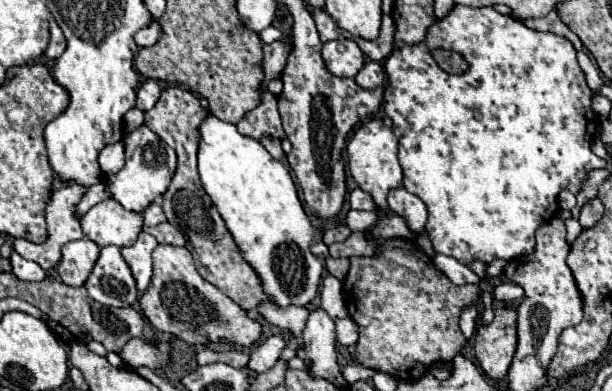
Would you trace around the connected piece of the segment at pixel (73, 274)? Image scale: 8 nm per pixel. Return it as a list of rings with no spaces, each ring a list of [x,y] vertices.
[[[87,237],[67,243],[63,247],[61,263],[57,265],[61,281],[71,287],[81,287],[87,281],[97,257],[99,257],[99,247]]]

